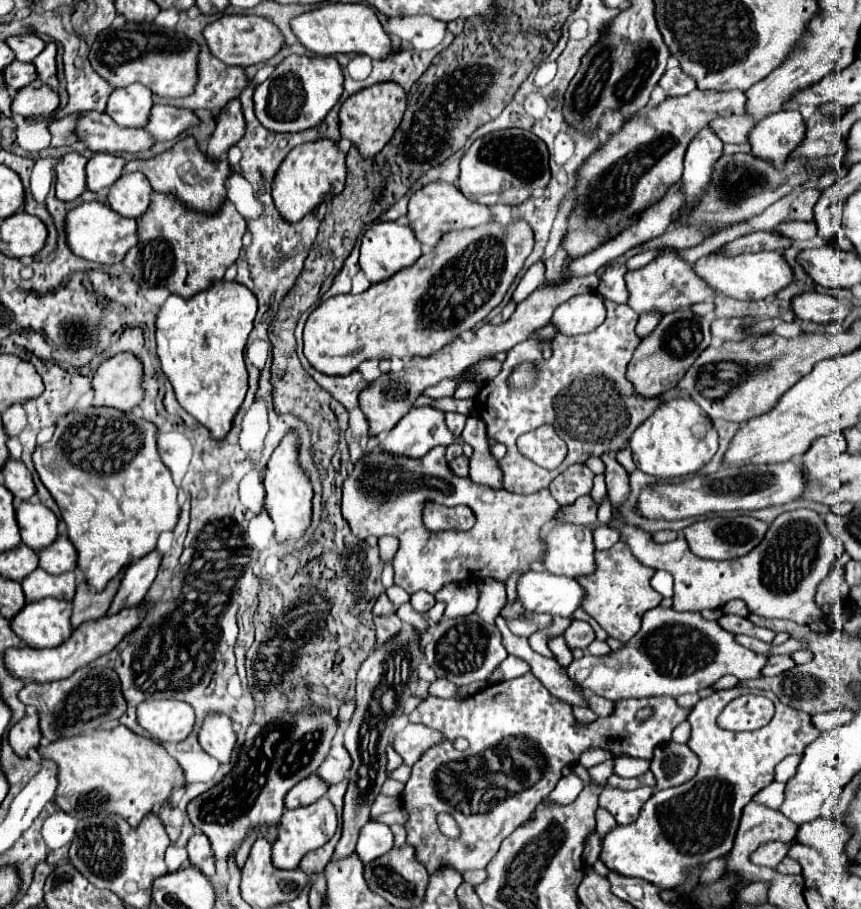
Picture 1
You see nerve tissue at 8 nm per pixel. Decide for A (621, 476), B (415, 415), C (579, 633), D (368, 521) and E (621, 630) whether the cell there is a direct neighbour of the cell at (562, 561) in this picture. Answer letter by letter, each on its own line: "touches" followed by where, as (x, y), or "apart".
A: apart
B: apart
C: apart
D: touches (542, 545)
E: touches (595, 567)

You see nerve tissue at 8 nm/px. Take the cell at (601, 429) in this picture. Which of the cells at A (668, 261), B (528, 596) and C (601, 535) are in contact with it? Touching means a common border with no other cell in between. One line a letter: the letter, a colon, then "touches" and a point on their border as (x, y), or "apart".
A: touches (631, 309)
B: apart
C: apart

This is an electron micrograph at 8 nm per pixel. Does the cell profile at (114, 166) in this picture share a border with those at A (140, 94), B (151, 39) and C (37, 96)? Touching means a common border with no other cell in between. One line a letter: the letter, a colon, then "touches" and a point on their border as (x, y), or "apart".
A: apart
B: apart
C: apart

